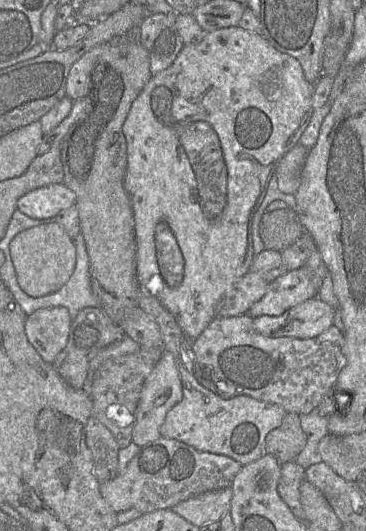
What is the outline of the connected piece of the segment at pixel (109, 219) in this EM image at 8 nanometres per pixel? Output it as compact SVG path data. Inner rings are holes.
M138 36L136 39L121 38L105 44L104 50L91 72L88 93L84 98L79 99L85 100L85 107L60 143L60 160L63 168L62 184L75 194L80 234L83 236L89 257L91 289L98 300L99 307L120 326L126 310L139 307L139 286L135 270L134 218L131 200L124 188L127 145L122 127L132 103L151 76L149 54L139 42Z

